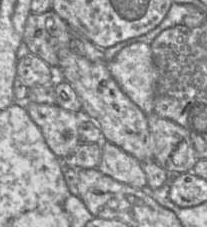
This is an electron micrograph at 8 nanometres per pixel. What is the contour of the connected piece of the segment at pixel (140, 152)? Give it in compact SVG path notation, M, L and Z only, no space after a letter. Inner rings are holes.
M73 49L60 60L57 79L70 84L81 103L82 118L93 120L99 127L103 141L121 148L140 162L154 160L147 116L121 91L112 78L108 63L93 63Z

